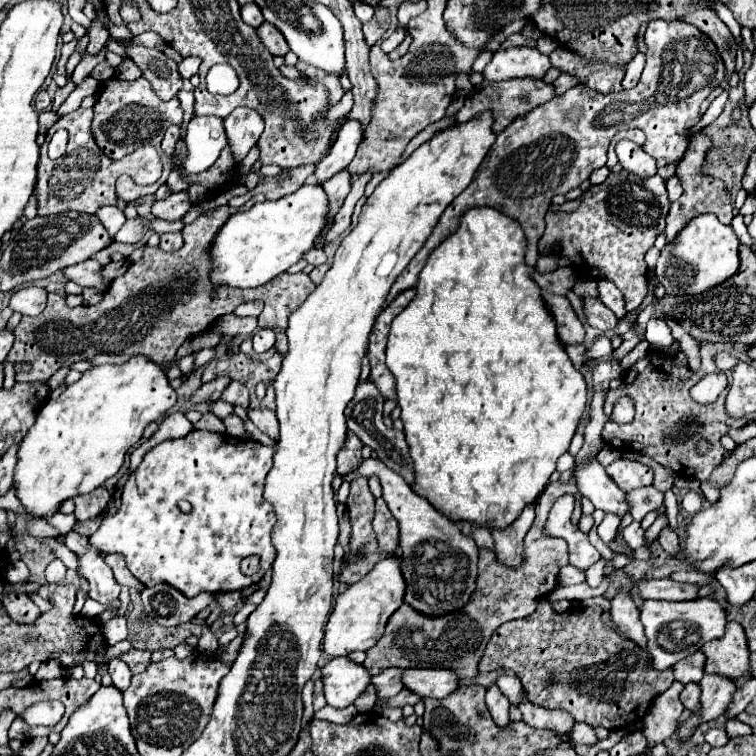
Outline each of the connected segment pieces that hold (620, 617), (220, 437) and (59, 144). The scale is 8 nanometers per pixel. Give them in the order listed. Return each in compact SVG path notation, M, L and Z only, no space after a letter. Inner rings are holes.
M620 590L612 600L610 600L612 608L610 608L610 616L614 620L614 624L618 626L618 630L632 640L634 644L642 646L642 650L646 650L646 636L642 630L642 624L638 620L638 608L630 596L630 592Z
M192 430L184 438L166 440L146 452L142 464L130 474L122 490L122 506L116 514L102 518L100 528L90 536L90 544L104 554L124 554L128 570L144 586L150 588L158 582L168 582L188 598L194 598L200 592L220 594L258 584L258 580L270 570L276 556L270 542L274 514L270 514L270 506L266 506L266 500L262 498L264 480L272 466L272 454L274 448L260 442L208 430ZM180 500L188 500L192 504L190 514L184 514L178 508ZM252 554L260 556L260 570L256 576L244 576L240 572L240 562Z
M56 130L50 144L48 144L48 156L52 160L64 156L66 154L66 144L68 144L68 132L66 130Z

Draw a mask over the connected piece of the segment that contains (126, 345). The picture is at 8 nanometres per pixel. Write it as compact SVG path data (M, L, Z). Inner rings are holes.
M250 204L244 208L232 208L232 206L220 206L218 210L200 216L192 224L184 226L184 246L172 254L160 252L160 248L150 248L146 246L144 256L140 262L132 262L130 268L112 280L108 290L104 292L102 302L94 306L76 306L70 308L60 294L48 294L48 304L42 314L30 318L22 316L20 324L14 330L14 346L8 354L8 362L30 362L32 370L30 372L18 372L16 380L18 382L46 382L58 368L70 366L72 362L86 360L94 354L106 352L106 354L126 354L126 356L136 356L136 354L146 354L152 356L158 364L168 366L176 358L176 350L184 344L186 338L196 336L206 332L220 316L234 312L234 308L246 300L264 300L264 310L258 316L260 328L282 328L286 330L288 326L288 316L302 306L306 298L315 290L316 285L310 277L303 273L280 274L274 278L274 282L268 282L266 286L258 286L258 290L242 290L242 288L232 288L232 286L218 286L212 282L210 272L212 272L212 258L210 258L210 246L220 232L220 228L226 224L226 220L236 214L238 210L246 210Z

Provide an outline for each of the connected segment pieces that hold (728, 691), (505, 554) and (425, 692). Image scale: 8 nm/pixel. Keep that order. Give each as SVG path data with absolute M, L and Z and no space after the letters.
M704 674L704 678L700 680L700 688L702 688L702 710L700 710L700 714L692 714L684 722L684 726L680 726L680 730L678 730L680 740L690 738L698 724L710 722L710 720L716 720L718 716L722 716L734 696L736 684L728 676Z
M526 504L522 514L506 528L488 528L494 538L494 552L500 562L518 566L522 562L522 542L534 522L534 504Z
M450 668L404 670L404 686L422 698L448 698L458 688L458 674Z

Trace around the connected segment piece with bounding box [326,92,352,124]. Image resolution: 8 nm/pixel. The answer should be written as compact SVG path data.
M346 92L346 94L344 94L344 98L342 98L338 104L334 104L334 106L328 110L326 122L334 124L338 118L346 116L350 110L352 110L352 94L350 94L350 92Z

